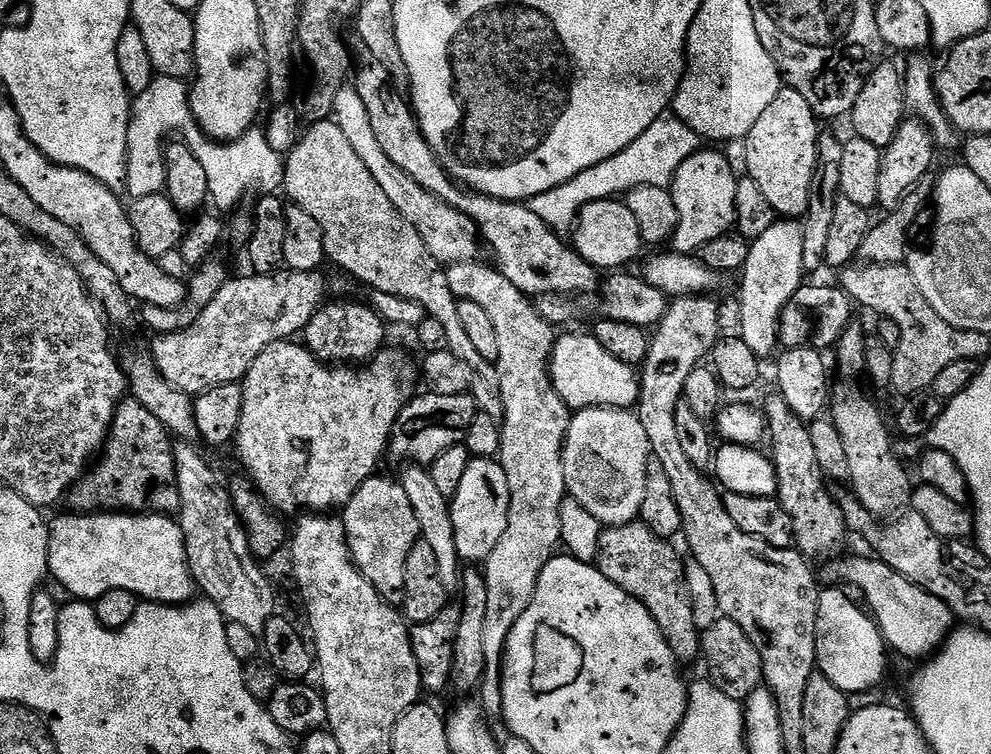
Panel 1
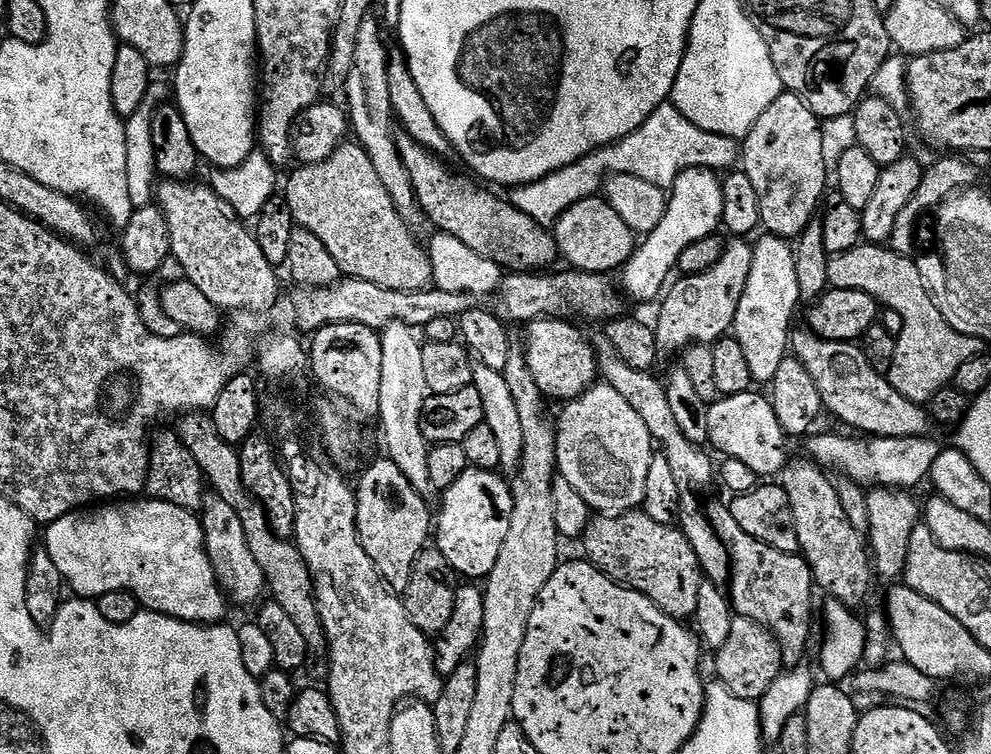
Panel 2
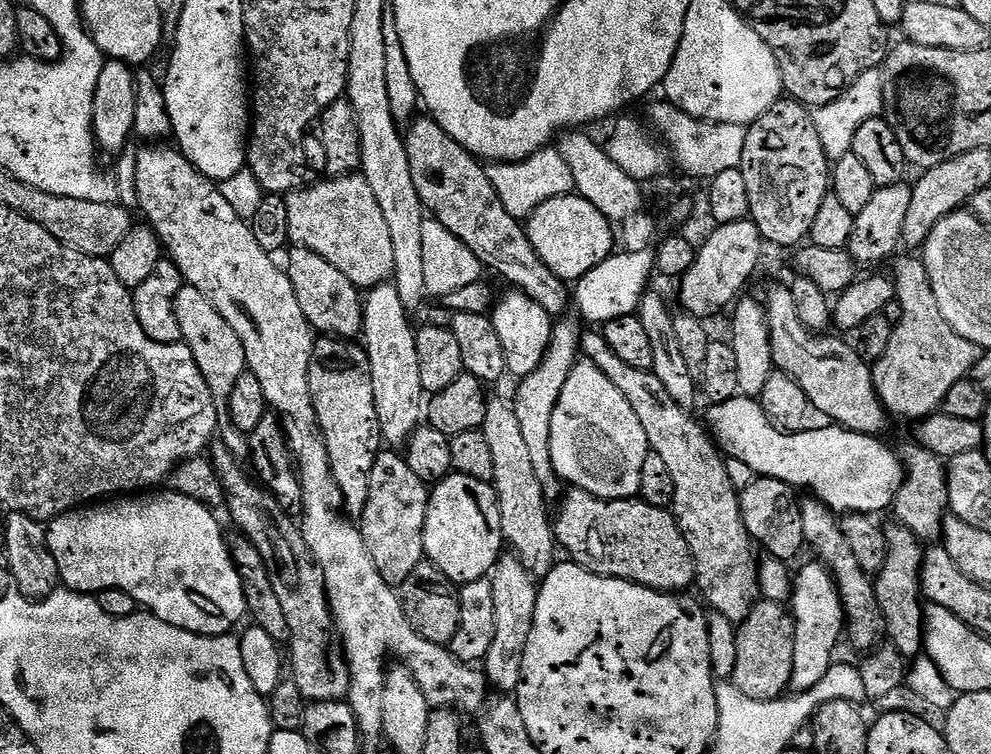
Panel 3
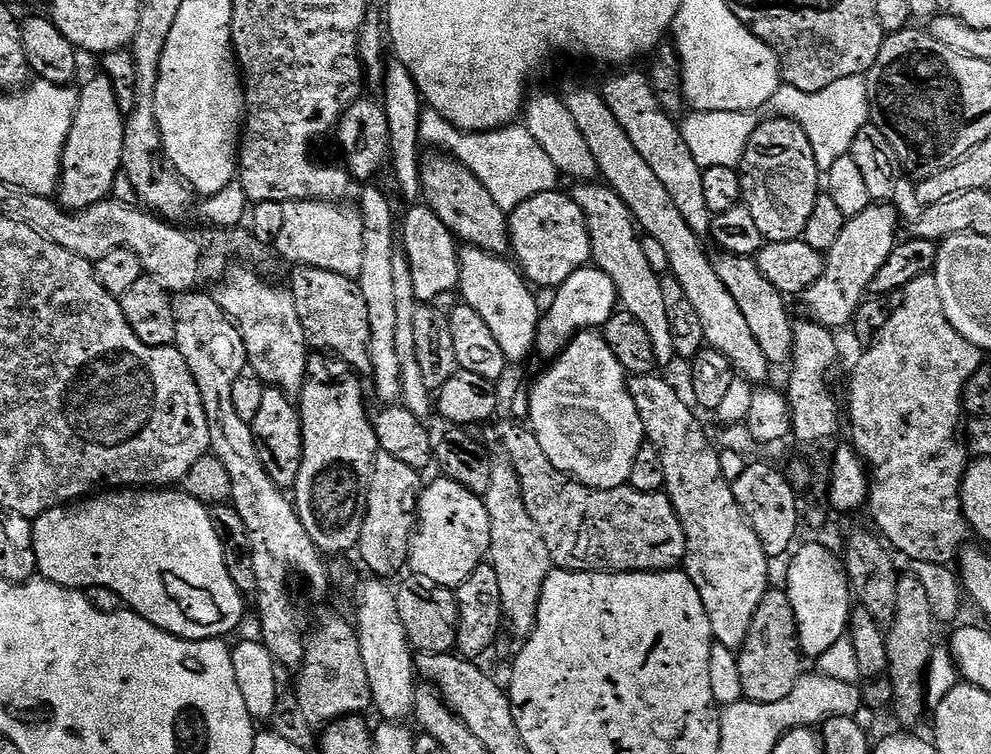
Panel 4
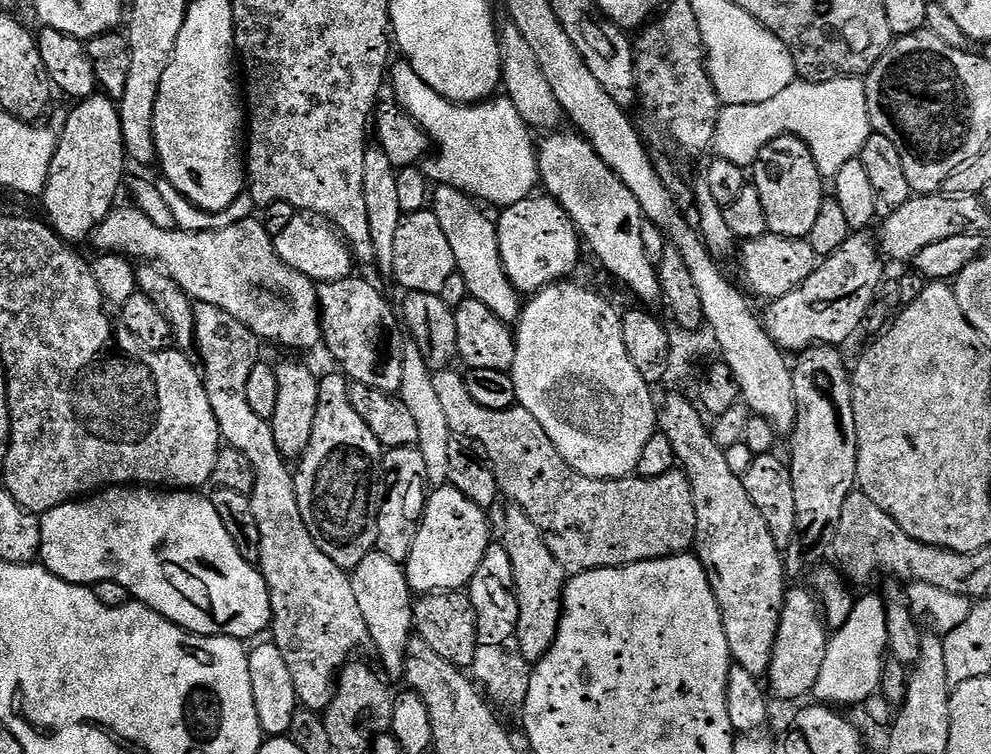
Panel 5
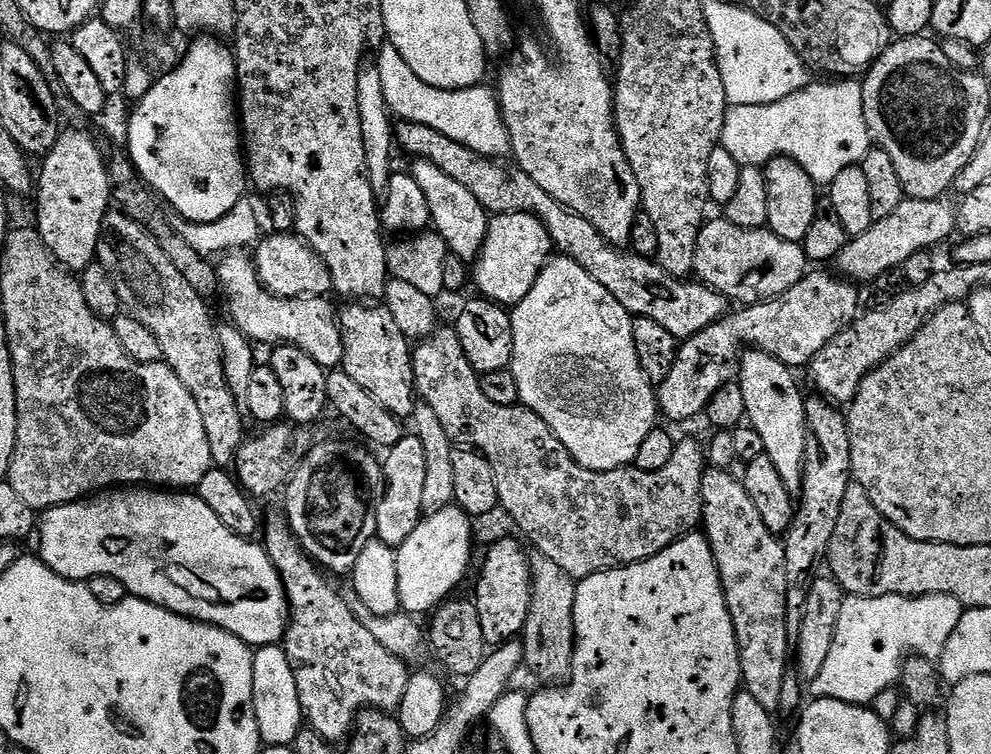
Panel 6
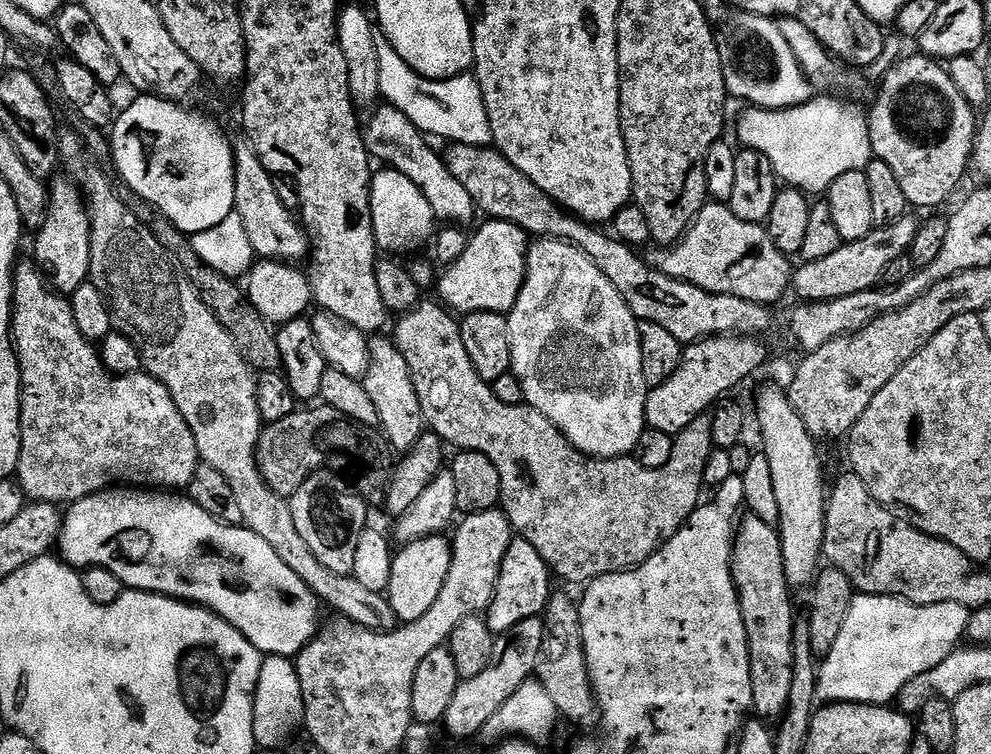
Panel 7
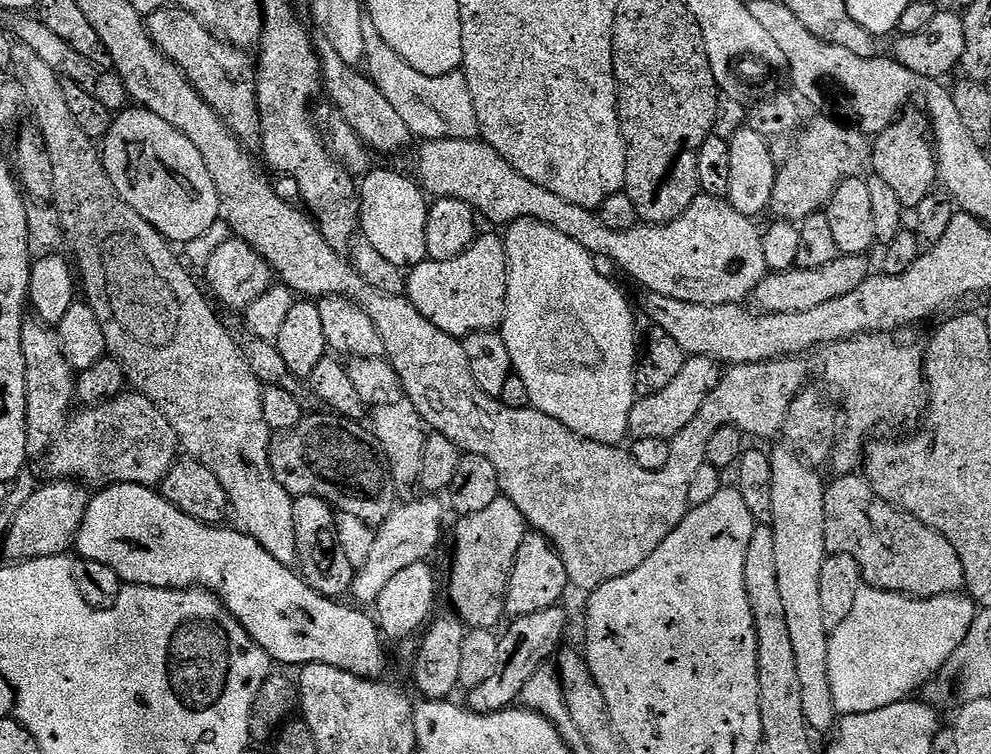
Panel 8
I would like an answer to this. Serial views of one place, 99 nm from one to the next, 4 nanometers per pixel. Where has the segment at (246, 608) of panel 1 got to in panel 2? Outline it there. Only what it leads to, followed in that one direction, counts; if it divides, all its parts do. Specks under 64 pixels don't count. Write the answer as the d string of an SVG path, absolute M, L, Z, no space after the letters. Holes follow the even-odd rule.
M208 494L204 497L204 507L200 509L198 515L200 525L204 527L206 554L214 566L214 574L221 588L230 597L233 605L252 603L255 605L261 599L259 596L265 595L266 585L262 566L258 566L258 562L254 562L254 554L250 554L246 530L242 530L242 521L238 518L238 514L234 514L234 510L226 502L222 502L222 498Z

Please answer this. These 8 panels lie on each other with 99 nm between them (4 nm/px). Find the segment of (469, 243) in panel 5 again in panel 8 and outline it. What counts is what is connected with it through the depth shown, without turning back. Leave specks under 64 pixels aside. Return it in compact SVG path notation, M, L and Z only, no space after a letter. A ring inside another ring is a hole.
M317 39L315 45L316 53L320 55L320 69L324 71L323 89L326 91L326 96L328 92L335 111L340 112L342 118L346 118L346 122L350 122L350 126L362 138L362 142L377 153L378 151L400 152L408 143L413 143L414 137L406 122L402 122L398 110L390 106L386 94L378 90L376 83L369 80L359 67L342 62L338 50L334 50L334 46L330 46L328 40Z

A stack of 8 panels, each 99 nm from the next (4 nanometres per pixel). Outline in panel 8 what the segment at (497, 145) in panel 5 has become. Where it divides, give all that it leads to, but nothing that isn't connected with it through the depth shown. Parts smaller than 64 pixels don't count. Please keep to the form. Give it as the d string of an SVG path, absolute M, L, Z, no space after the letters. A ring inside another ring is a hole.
M370 22L364 25L364 37L366 75L376 83L378 90L382 90L382 94L386 94L390 106L398 110L398 115L402 117L402 122L406 122L413 137L424 140L475 140L480 136L474 98L470 94L470 86L463 71L457 70L445 76L418 74L418 70L414 70L406 61L400 59L400 55L380 37L378 30Z

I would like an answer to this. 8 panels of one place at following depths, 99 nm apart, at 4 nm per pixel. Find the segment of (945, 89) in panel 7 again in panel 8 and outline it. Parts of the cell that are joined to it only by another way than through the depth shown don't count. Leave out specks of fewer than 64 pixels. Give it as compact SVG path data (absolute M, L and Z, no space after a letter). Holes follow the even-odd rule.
M908 110L901 115L899 120L895 120L885 132L879 133L875 137L870 148L870 168L882 182L886 182L894 194L898 194L898 202L904 204L905 209L914 210L922 202L922 198L933 195L938 184L938 167L936 164L936 145L930 135L930 120L923 111L912 112Z

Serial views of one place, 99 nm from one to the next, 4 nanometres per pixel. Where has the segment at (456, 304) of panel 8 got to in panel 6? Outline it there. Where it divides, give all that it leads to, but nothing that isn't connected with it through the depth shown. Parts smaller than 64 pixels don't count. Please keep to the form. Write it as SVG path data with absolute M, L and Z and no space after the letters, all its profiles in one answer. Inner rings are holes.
M532 212L496 214L488 221L486 242L474 261L470 280L481 297L501 306L518 306L534 286L545 264L553 259L554 245L544 221Z

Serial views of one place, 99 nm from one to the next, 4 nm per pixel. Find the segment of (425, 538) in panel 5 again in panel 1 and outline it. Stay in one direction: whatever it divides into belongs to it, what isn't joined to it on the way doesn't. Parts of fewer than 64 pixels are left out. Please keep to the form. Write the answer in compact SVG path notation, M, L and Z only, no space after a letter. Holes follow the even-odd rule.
M473 458L466 466L466 475L462 478L458 490L450 497L454 524L454 543L461 561L468 566L480 566L489 554L498 546L502 534L506 534L506 522L510 514L510 482L506 482L506 470L495 459L477 460Z

